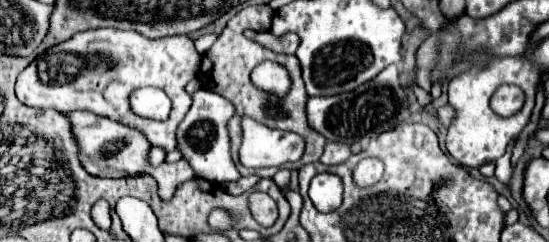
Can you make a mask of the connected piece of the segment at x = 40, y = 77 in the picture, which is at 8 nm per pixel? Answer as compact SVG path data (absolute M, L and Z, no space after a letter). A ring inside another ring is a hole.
M96 28L74 34L70 40L56 44L36 56L16 80L16 96L30 108L52 108L62 114L74 110L94 112L98 116L128 124L144 132L152 146L160 146L166 152L176 148L176 128L188 112L192 98L184 86L196 78L200 54L194 48L190 36L168 36L150 40L138 32L118 28ZM142 86L156 86L170 94L172 118L164 122L134 116L128 96Z

